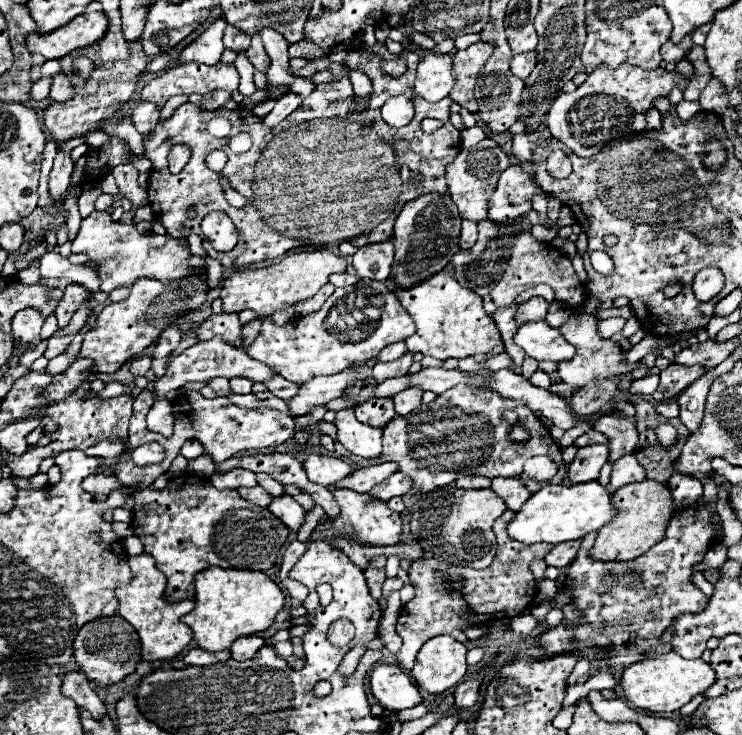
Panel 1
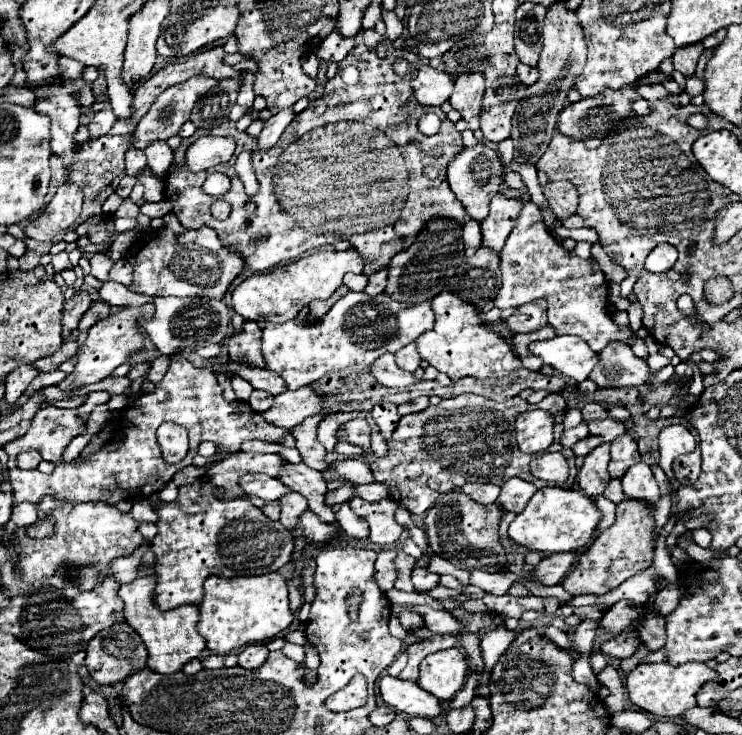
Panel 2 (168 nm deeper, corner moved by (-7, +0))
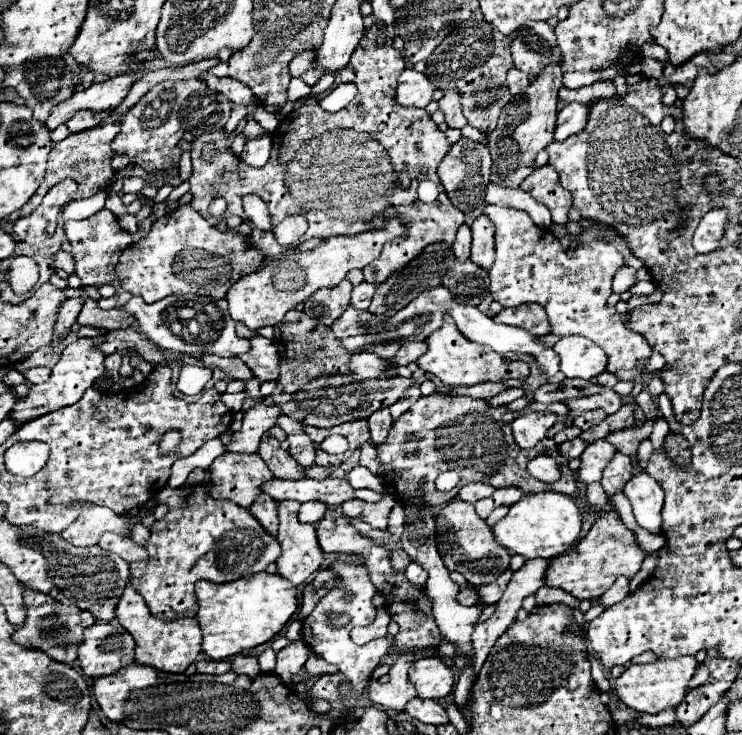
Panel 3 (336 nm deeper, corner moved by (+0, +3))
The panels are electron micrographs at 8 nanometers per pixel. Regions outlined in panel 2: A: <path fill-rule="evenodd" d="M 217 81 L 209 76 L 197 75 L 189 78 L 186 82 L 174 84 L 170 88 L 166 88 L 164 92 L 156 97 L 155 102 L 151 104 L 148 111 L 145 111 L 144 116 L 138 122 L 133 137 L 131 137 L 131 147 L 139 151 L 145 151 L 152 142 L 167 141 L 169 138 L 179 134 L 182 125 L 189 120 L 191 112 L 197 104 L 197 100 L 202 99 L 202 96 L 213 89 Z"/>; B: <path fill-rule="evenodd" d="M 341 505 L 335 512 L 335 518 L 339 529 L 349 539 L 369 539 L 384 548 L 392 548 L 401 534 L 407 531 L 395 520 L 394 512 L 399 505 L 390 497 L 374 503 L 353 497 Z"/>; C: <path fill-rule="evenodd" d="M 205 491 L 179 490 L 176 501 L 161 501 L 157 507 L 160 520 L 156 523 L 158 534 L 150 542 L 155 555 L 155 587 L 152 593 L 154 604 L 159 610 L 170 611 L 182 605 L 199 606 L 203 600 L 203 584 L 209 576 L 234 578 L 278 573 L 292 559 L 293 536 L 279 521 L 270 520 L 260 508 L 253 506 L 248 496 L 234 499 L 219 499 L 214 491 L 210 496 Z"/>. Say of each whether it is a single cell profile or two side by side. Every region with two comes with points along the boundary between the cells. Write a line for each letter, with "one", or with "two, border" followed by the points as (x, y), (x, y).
A: one
B: two, border (349, 502), (349, 506), (367, 523), (369, 538)
C: one

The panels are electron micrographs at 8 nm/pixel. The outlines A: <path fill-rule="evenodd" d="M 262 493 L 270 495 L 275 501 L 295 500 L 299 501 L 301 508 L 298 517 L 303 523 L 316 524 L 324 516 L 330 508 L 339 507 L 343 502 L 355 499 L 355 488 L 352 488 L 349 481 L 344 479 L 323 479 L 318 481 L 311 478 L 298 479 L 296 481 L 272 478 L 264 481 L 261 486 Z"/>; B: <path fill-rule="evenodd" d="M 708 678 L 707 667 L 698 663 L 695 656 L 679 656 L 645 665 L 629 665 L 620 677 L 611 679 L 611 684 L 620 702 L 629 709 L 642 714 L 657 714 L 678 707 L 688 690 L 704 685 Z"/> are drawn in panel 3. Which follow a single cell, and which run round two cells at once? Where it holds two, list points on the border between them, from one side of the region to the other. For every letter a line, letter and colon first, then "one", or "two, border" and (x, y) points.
A: two, border (302, 503), (308, 500), (321, 500), (329, 508)
B: two, border (700, 664), (696, 667), (690, 678), (687, 686), (688, 689)

